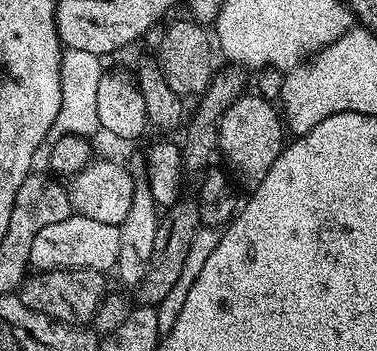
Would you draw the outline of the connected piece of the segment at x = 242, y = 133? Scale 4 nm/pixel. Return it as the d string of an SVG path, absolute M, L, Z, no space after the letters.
M243 94L228 106L219 120L218 151L248 180L248 185L254 186L263 181L265 174L269 174L269 166L283 153L283 132L285 124L280 109L272 101L258 94Z

